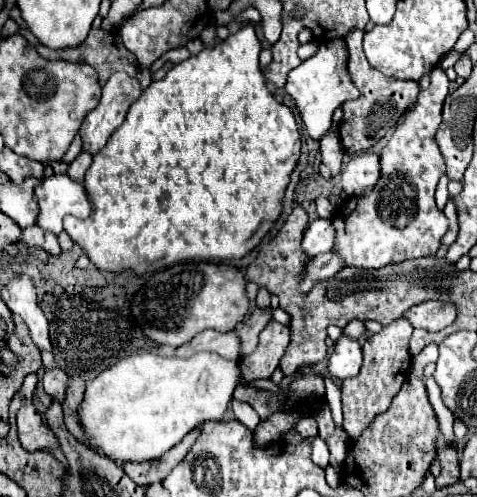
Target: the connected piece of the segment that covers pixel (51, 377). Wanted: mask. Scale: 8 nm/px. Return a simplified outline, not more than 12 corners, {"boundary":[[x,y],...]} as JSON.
{"boundary":[[61,369],[45,371],[43,387],[47,395],[63,401],[67,373]]}

